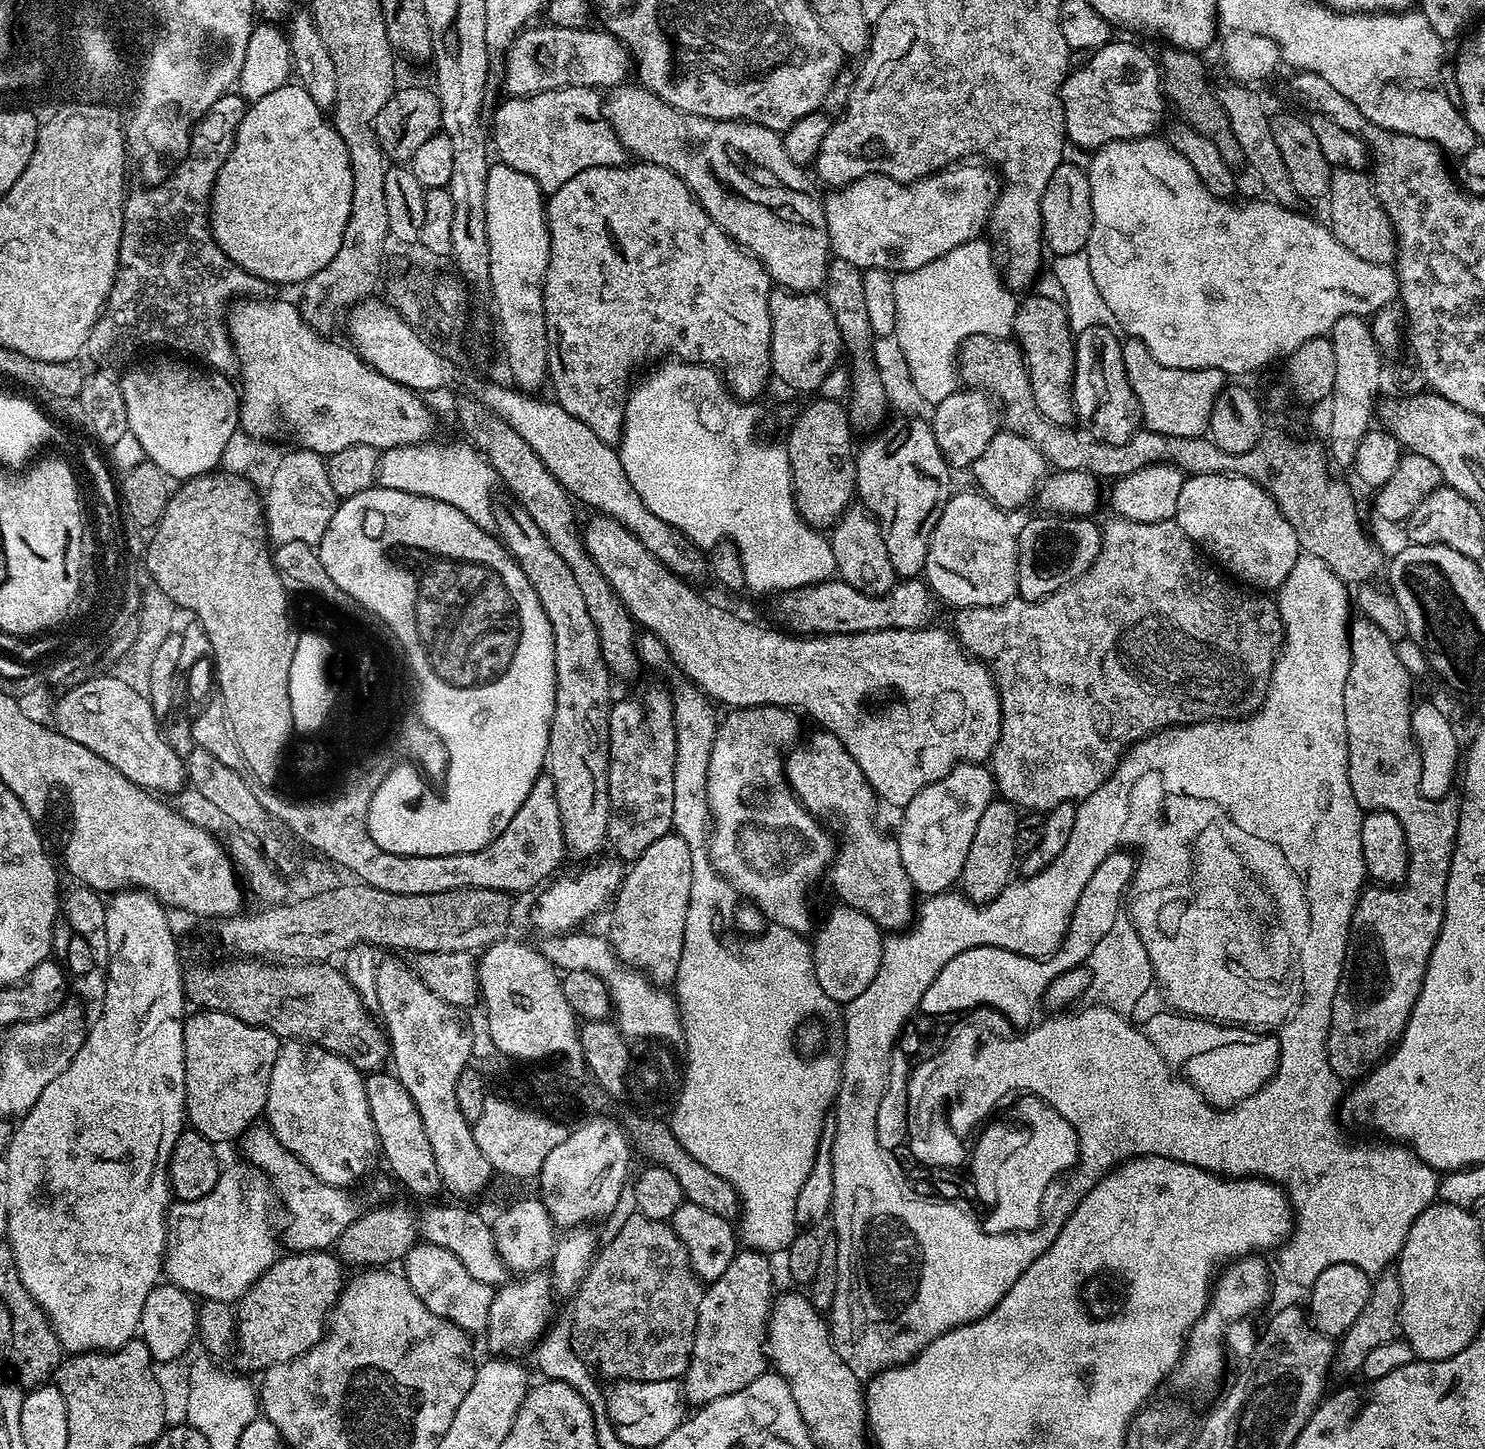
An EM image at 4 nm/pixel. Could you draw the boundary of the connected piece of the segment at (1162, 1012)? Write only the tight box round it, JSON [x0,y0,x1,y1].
[1127,962,1278,1078]

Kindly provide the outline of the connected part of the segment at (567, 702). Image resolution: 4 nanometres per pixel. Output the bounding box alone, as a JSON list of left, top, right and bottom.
[494,498,614,858]

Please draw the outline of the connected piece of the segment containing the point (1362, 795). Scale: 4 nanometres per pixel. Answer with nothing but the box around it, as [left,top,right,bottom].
[1328,618,1460,1082]

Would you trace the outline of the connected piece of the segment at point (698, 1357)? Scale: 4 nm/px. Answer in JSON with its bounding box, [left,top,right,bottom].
[682,1250,772,1406]

